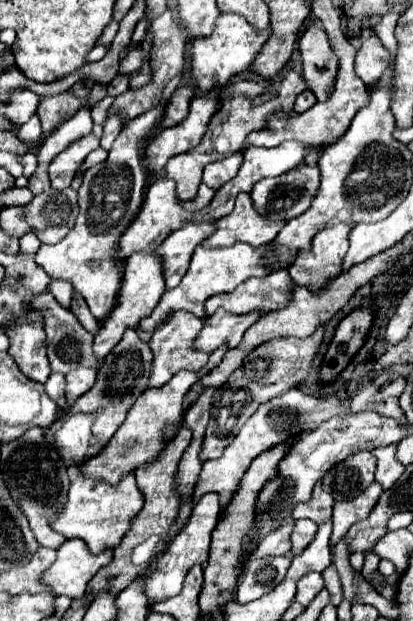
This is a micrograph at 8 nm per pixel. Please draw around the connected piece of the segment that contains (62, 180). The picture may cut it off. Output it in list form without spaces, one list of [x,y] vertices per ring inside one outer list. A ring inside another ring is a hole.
[[[89,134],[77,142],[73,142],[67,150],[63,150],[51,164],[49,164],[49,180],[51,184],[71,184],[73,176],[85,162],[87,154],[99,148],[99,140]]]

